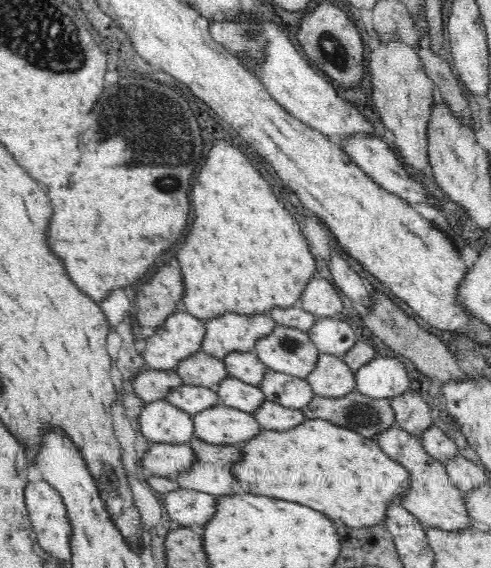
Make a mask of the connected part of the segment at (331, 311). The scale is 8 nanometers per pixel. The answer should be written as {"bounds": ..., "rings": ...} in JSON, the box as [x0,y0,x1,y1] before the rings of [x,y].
{"bounds":[299,277,343,317],"rings":[[[314,277],[306,284],[299,298],[299,306],[316,317],[336,317],[343,310],[343,303],[335,286],[327,279]]]}

